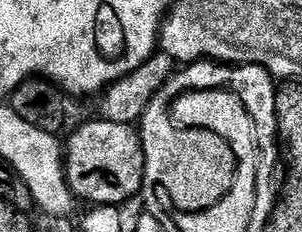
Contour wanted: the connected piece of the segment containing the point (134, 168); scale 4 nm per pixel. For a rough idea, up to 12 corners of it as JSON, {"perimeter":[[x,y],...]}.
{"perimeter":[[97,118],[64,148],[66,180],[90,206],[121,205],[146,184],[129,124]]}

